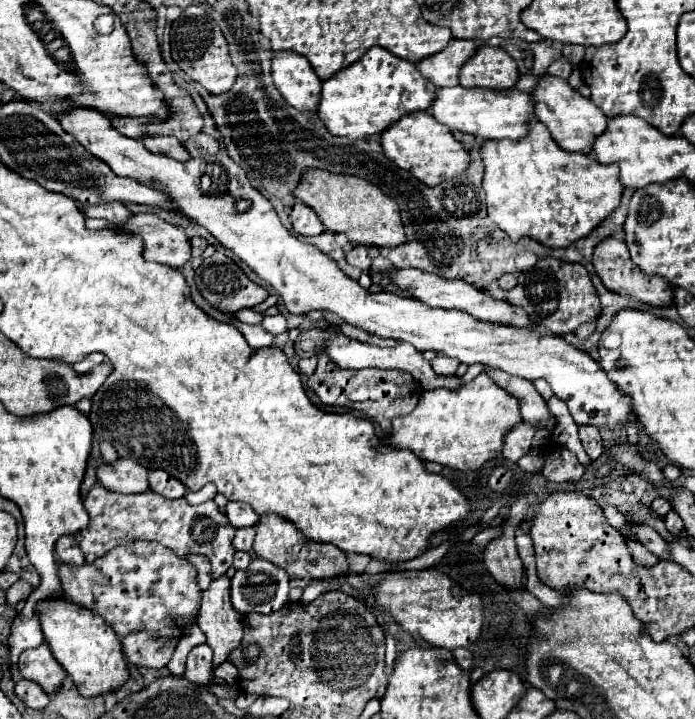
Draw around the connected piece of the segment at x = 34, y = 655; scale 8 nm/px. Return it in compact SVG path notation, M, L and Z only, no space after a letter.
M47 643L23 651L19 655L17 667L25 679L37 681L47 693L57 693L57 689L61 689L67 679L65 669L57 663Z

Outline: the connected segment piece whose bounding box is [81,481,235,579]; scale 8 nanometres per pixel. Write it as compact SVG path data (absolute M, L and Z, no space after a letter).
M97 481L87 493L83 505L89 513L89 525L81 529L81 549L87 563L93 563L95 559L107 555L117 545L127 545L133 541L161 543L181 559L187 559L189 555L205 555L211 561L213 579L225 575L225 571L233 563L235 549L231 541L235 537L235 529L233 525L229 525L229 519L219 511L215 501L205 501L193 507L185 501L185 497L167 499L153 491L121 495L105 489Z

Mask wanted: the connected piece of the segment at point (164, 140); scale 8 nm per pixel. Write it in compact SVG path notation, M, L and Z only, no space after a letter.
M145 137L141 139L141 143L151 153L161 153L173 159L189 159L189 153L183 149L183 145L175 137L149 137L149 139Z

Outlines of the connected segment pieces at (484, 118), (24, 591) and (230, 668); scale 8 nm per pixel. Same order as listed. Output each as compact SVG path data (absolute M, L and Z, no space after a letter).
M457 85L437 91L431 115L449 129L459 129L481 139L521 139L529 133L529 123L535 119L535 107L531 93L523 93L519 89L465 89Z
M17 581L13 587L9 587L7 589L7 597L9 597L9 605L17 605L19 601L23 601L25 597L29 597L31 595L31 591L33 591L33 587L31 587L31 583L27 583L27 581Z
M225 661L225 663L221 663L219 667L215 667L215 677L221 681L221 683L225 683L225 685L233 685L233 683L237 683L237 667L233 665L233 663L229 663L229 661Z

